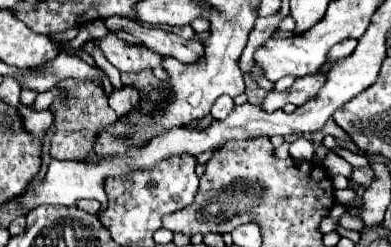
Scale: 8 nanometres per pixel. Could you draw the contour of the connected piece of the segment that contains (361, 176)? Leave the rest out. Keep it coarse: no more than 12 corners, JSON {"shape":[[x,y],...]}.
{"shape":[[354,168],[352,180],[358,184],[372,182],[372,168]]}

